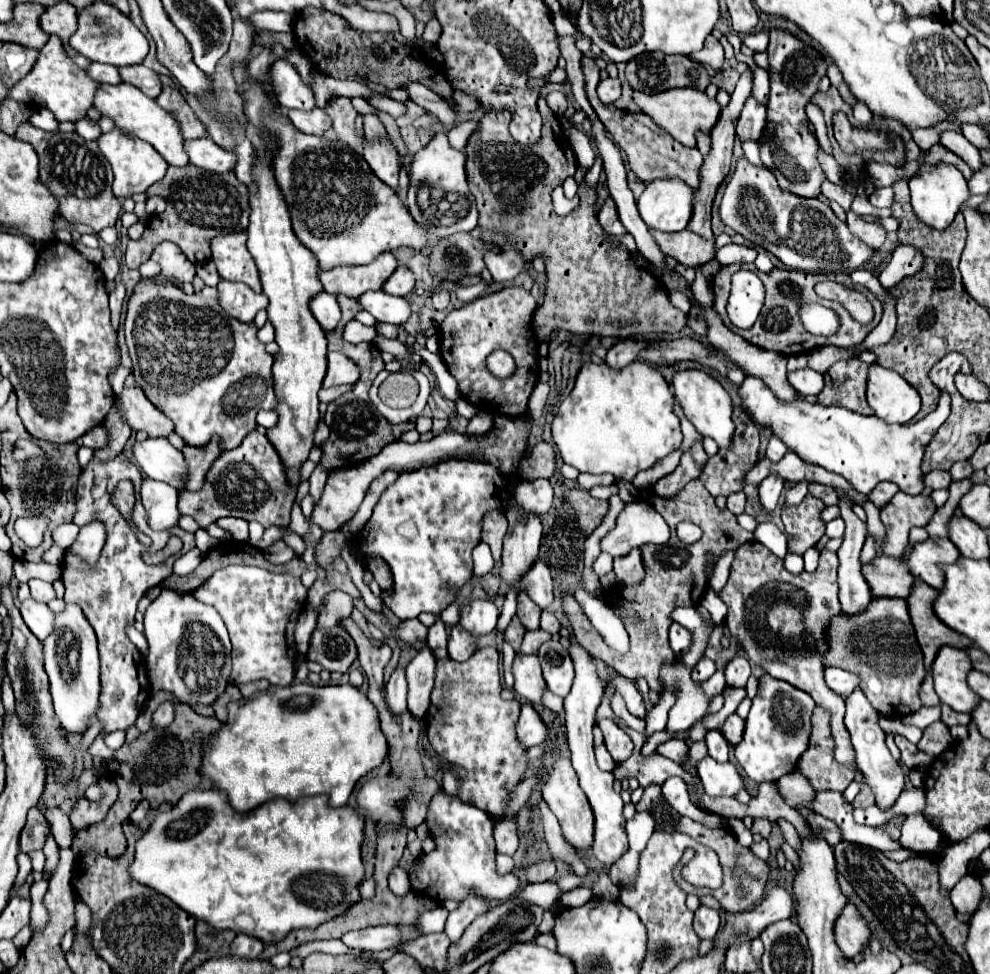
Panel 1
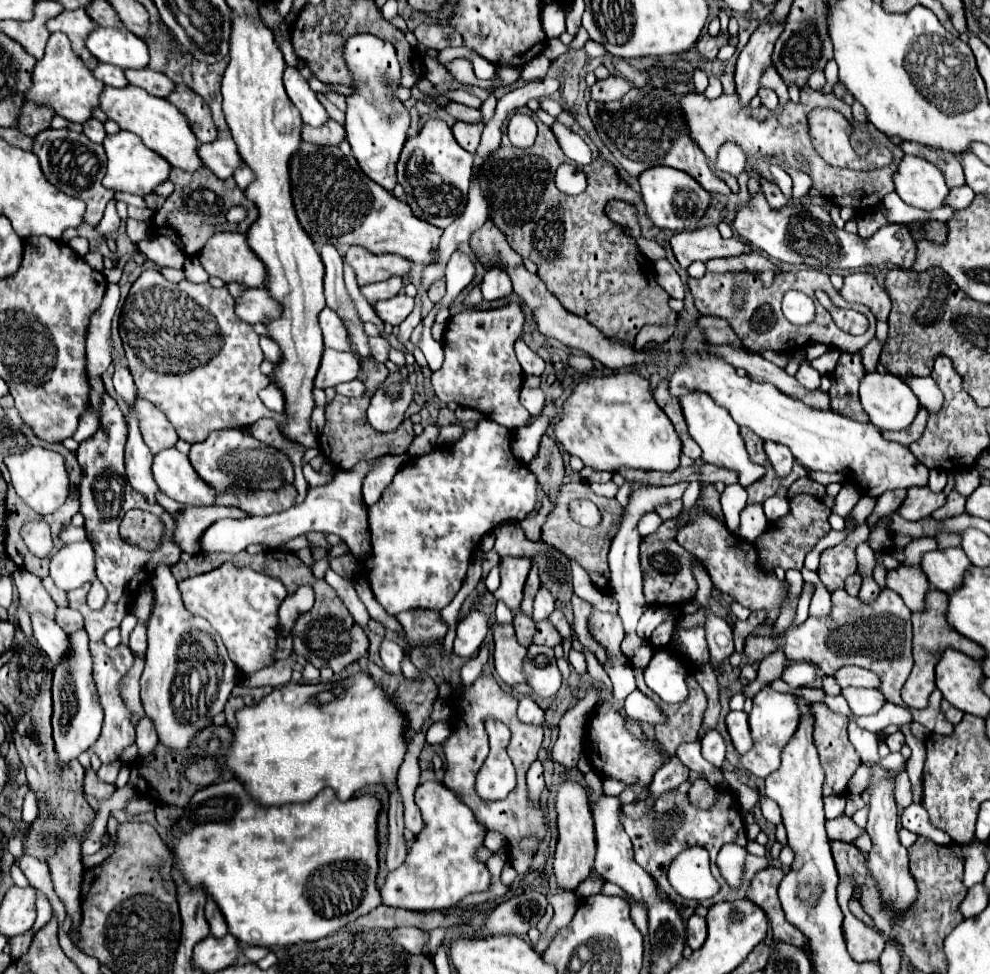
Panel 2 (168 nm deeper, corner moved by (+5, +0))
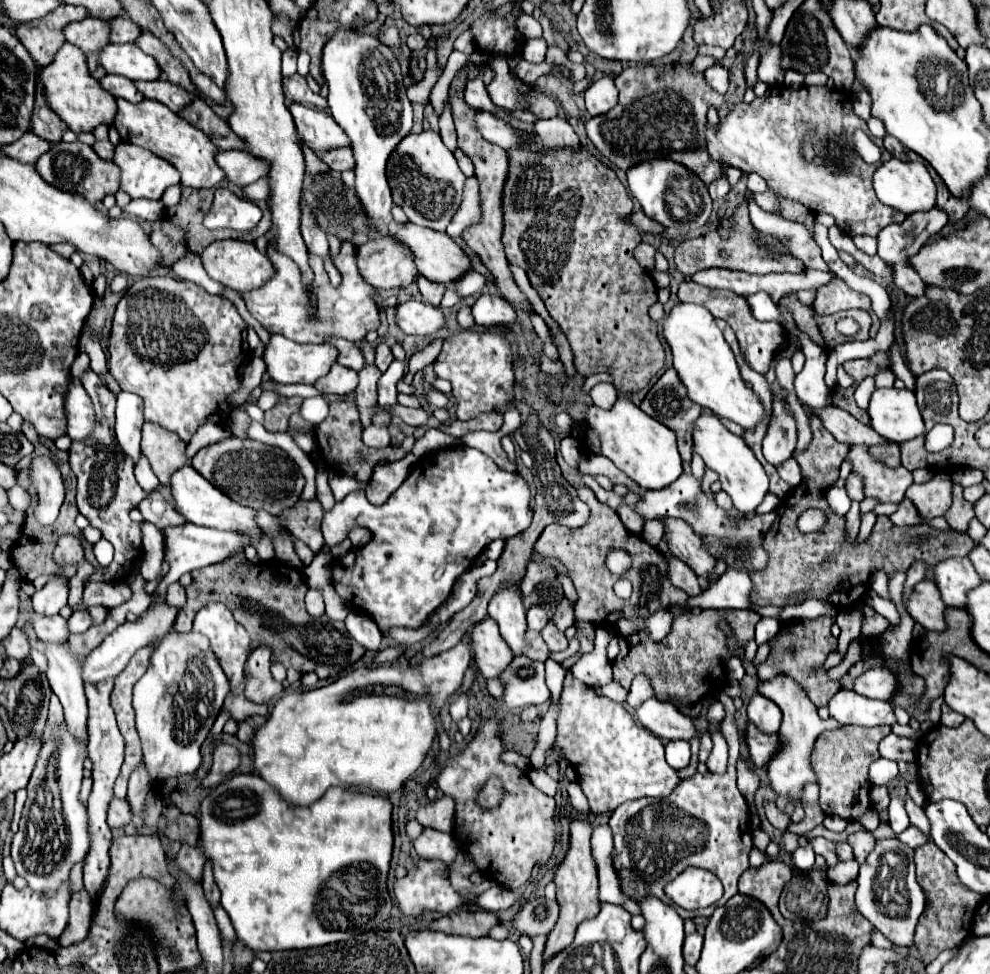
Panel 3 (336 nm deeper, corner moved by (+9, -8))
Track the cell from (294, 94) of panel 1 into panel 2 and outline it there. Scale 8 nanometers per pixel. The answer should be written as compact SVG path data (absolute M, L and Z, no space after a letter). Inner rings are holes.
M286 67L284 87L286 87L290 101L298 107L306 125L322 127L330 119L324 105L316 99L316 93L308 87L306 79L300 75L300 71L296 67Z

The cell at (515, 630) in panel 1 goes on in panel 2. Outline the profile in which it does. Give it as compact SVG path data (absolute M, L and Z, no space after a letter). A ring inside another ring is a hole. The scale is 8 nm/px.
M518 611L514 615L514 629L516 629L516 637L518 637L520 645L524 645L524 647L532 645L532 637L534 637L534 631L536 631L536 623L532 621L532 617Z

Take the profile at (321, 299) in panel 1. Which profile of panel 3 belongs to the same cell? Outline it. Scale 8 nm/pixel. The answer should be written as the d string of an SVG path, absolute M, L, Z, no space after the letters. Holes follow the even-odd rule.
M328 335L324 341L334 343L334 347L338 347L338 359L336 361L340 365L356 369L356 371L360 371L364 367L364 357L362 357L362 353L358 351L358 347L352 341L338 339L338 337L332 337L332 335Z

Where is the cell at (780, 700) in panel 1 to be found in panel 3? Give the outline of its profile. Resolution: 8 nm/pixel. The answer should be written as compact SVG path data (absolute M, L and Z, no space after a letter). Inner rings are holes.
M756 693L750 703L748 703L748 719L766 735L776 735L780 731L780 723L782 723L782 711L780 707L762 697L760 693Z

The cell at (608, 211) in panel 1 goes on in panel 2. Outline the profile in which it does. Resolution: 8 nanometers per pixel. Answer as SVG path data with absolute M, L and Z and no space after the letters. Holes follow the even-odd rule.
M610 201L606 205L606 215L624 227L624 231L630 235L630 237L640 237L640 223L636 219L636 207L634 205L628 205L626 201Z

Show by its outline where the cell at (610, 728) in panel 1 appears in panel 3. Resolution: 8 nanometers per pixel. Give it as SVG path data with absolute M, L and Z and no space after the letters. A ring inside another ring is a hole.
M570 671L562 689L556 747L576 769L578 783L588 797L592 813L614 811L628 799L666 797L680 783L676 769L664 759L662 741L640 727L620 703L596 695L592 687L574 679Z

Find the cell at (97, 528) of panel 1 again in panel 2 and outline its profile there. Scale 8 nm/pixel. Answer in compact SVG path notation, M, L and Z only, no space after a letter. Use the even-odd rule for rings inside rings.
M88 541L64 545L52 555L50 577L62 591L72 591L88 581L94 581L94 549Z

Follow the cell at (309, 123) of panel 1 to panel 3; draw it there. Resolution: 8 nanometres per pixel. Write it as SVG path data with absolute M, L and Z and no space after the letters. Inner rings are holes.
M336 147L334 151L318 151L318 157L324 159L324 163L332 171L344 171L344 169L354 169L354 157L350 147Z

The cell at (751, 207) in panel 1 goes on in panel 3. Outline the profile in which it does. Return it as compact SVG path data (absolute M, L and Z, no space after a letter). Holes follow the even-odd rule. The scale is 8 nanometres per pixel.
M932 207L930 211L908 215L904 223L884 227L884 231L878 235L878 257L892 269L894 285L898 289L902 289L906 295L912 295L912 297L924 295L926 283L920 279L920 275L914 271L914 267L910 267L910 257L916 255L918 247L922 247L930 237L938 235L946 223L948 223L948 213L942 211L940 207Z

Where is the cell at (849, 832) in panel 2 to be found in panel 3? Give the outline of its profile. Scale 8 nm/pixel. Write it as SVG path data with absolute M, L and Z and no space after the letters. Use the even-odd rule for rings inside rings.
M858 831L858 833L852 833L848 835L848 843L850 847L854 849L854 855L856 855L856 861L862 863L862 859L866 859L866 855L874 849L874 835L868 833L868 831Z

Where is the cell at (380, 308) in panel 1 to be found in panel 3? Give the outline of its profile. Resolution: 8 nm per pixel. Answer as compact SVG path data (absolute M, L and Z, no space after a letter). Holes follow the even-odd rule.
M406 301L396 307L396 325L406 335L432 335L444 327L444 313L420 301Z

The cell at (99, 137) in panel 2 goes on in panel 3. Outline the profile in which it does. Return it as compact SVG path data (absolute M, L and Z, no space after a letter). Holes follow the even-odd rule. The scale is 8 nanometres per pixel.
M104 139L104 141L96 141L92 147L94 147L94 151L96 151L102 159L106 159L106 161L108 161L108 159L112 159L114 145L112 145L108 139Z

